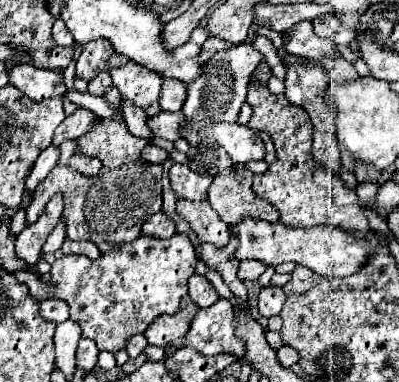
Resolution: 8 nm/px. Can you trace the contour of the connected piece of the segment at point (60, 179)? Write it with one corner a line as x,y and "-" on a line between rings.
114,85
108,87
102,97
110,103
116,117
96,117
92,129
76,139
80,153
98,157
102,161
98,177
90,179
69,167
57,165
34,191
33,201
26,210
26,221
36,221
36,217
44,212
49,199
60,192
64,199
66,237
88,239
96,243
104,253
114,245
128,243
140,237
144,219
148,219
148,211
156,213
162,209
162,187
152,187
152,203
148,203
148,163
140,161
140,153
148,145
148,141
136,139
128,131
122,115
122,95

